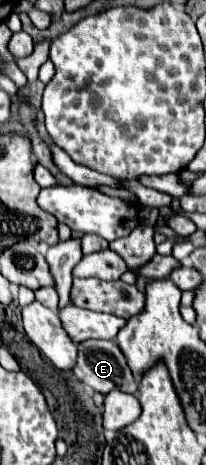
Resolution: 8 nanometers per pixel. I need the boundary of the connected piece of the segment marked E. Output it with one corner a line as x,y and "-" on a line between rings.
83,341
79,343
79,357
77,357
77,369
75,375
89,385
93,391
99,391
101,395
107,395
109,391
125,391
125,393
135,393
137,381
129,373
129,365
125,365
125,357
121,349
113,341

